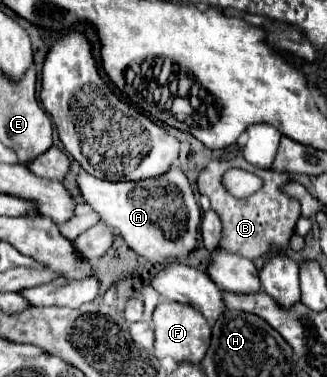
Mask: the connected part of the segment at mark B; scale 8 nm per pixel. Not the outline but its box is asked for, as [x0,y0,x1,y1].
[197,161,301,261]

